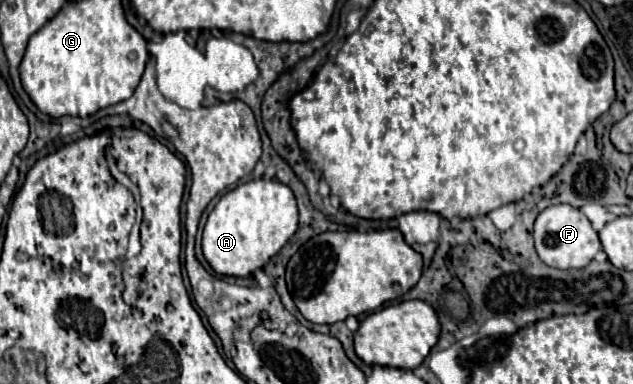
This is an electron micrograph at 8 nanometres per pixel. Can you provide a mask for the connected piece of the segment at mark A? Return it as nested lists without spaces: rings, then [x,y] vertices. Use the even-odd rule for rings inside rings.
[[[251,180],[223,194],[203,230],[203,255],[221,276],[249,276],[265,266],[297,230],[297,202],[289,186]]]

